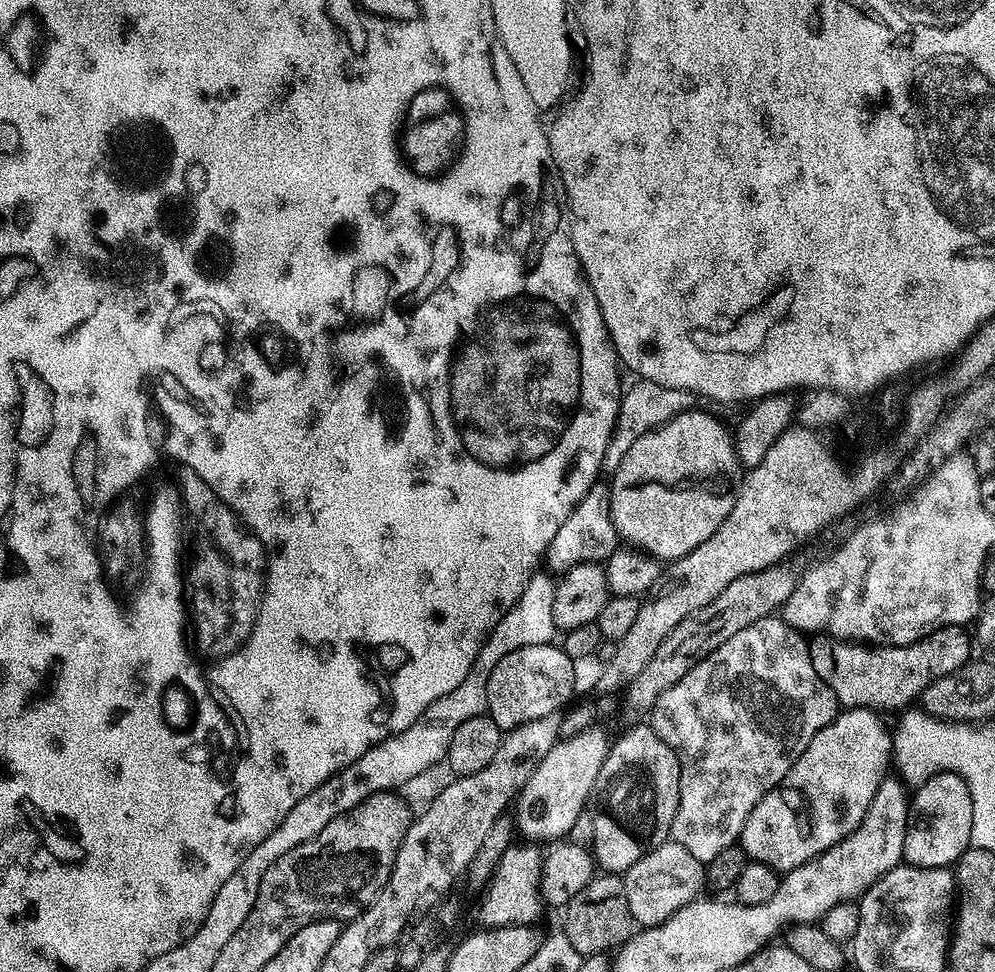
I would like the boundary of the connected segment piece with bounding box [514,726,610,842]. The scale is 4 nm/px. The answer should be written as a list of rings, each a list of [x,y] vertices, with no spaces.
[[[593,726],[582,734],[557,740],[550,754],[546,754],[546,758],[538,762],[534,774],[530,774],[526,786],[514,801],[515,827],[520,836],[528,839],[525,841],[559,841],[567,837],[570,826],[574,826],[574,818],[585,815],[594,778],[598,778],[598,770],[602,770],[602,762],[606,762],[610,747],[610,740],[598,729]]]

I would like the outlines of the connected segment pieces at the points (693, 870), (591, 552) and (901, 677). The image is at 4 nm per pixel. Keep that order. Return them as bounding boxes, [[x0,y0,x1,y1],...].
[[622,842,705,926],[546,482,618,574],[808,624,973,713]]

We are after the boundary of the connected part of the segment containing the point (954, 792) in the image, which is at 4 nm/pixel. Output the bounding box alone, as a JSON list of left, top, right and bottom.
[904,772,972,868]

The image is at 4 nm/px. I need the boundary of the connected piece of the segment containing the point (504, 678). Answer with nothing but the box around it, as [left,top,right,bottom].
[486,643,577,730]

